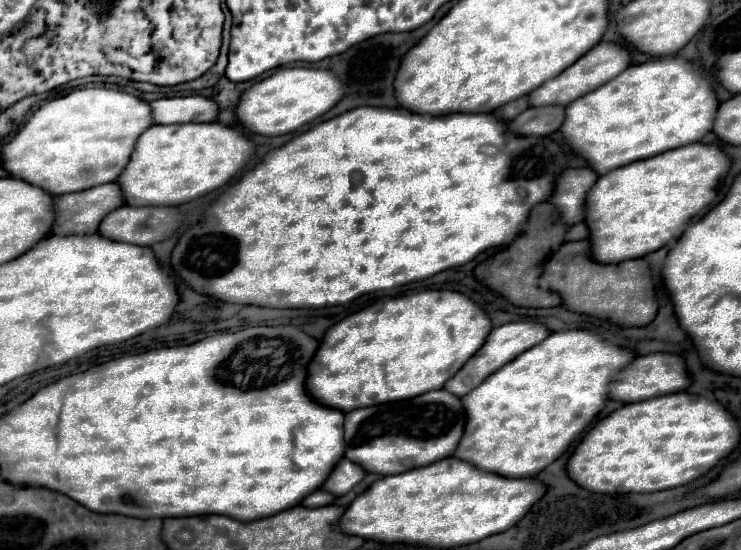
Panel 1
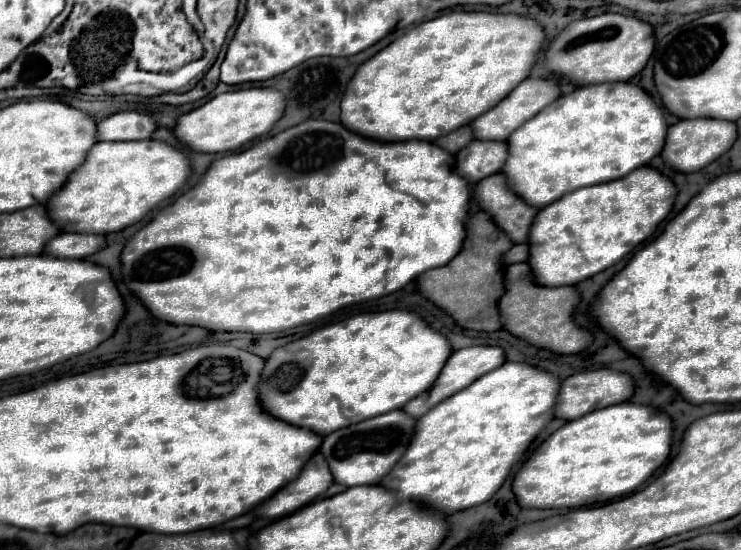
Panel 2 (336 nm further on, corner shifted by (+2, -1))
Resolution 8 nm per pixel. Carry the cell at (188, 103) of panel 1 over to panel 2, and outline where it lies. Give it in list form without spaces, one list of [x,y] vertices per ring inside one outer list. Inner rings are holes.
[[[124,111],[102,119],[96,125],[96,139],[98,141],[140,141],[150,139],[156,123],[136,111]]]

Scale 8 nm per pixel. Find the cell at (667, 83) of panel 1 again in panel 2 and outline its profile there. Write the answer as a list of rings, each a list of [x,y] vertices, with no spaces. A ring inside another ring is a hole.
[[[632,83],[588,85],[574,89],[570,95],[558,97],[508,137],[508,159],[502,167],[502,175],[506,177],[510,189],[526,201],[526,205],[542,209],[570,191],[622,179],[630,171],[646,165],[662,151],[666,129],[662,109],[644,89]]]

